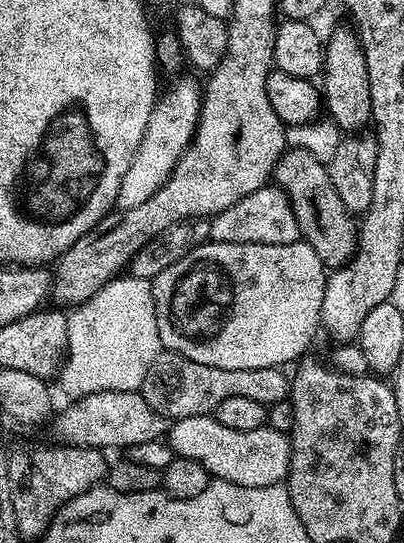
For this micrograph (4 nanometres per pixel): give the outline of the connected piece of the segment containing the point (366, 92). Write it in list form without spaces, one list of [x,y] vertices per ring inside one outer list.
[[[353,27],[338,28],[329,37],[324,40],[324,63],[322,65],[322,74],[320,77],[320,92],[324,97],[324,108],[328,113],[329,119],[338,127],[339,133],[358,134],[363,131],[362,128],[371,123],[370,114],[370,83],[368,82],[368,66],[364,58],[362,44],[358,41],[358,34]]]

